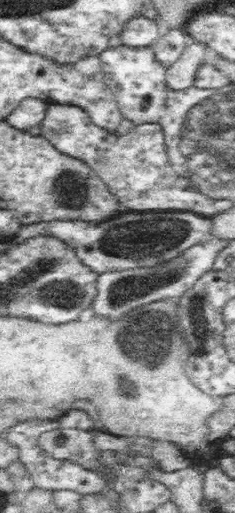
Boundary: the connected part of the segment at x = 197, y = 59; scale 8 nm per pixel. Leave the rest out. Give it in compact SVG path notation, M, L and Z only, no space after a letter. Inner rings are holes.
M195 42L184 49L178 62L167 69L166 80L170 89L180 91L195 86L196 70L204 62L206 47L204 43Z

